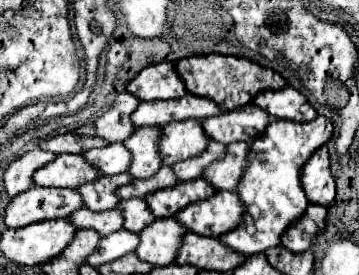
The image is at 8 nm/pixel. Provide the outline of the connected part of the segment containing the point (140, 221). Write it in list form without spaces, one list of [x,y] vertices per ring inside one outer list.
[[[130,198],[130,200],[122,200],[120,208],[124,212],[124,228],[130,232],[140,232],[140,228],[146,228],[148,224],[152,224],[152,220],[156,220],[152,216],[152,212],[148,210],[146,200],[142,198]]]

